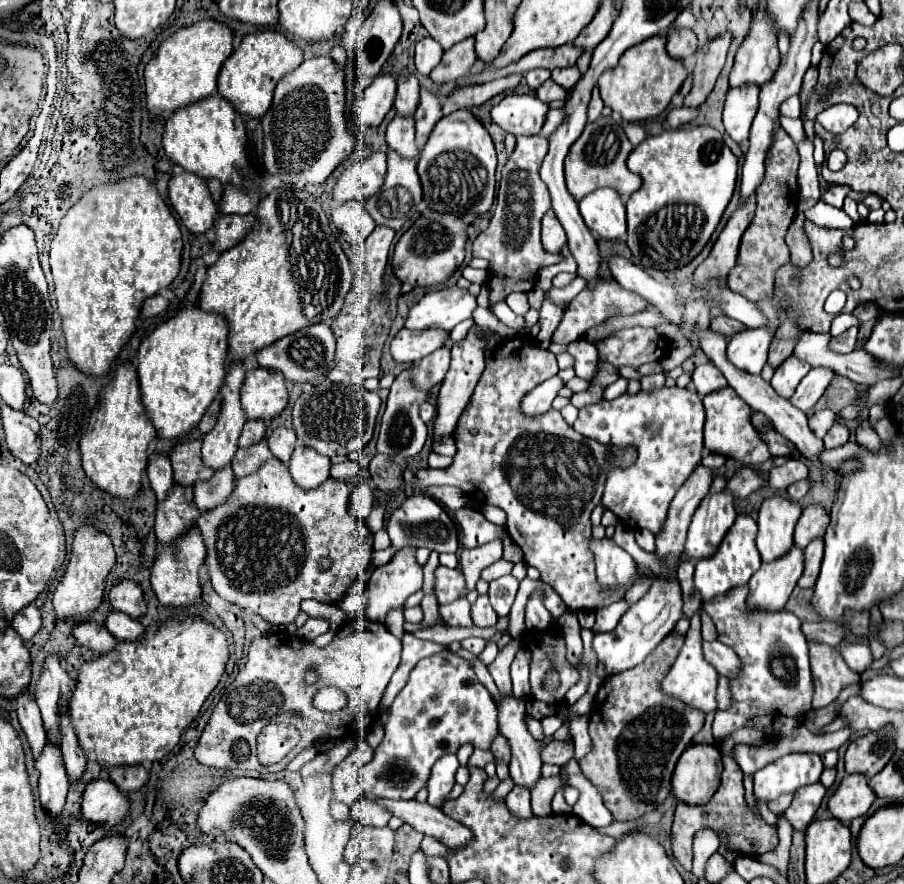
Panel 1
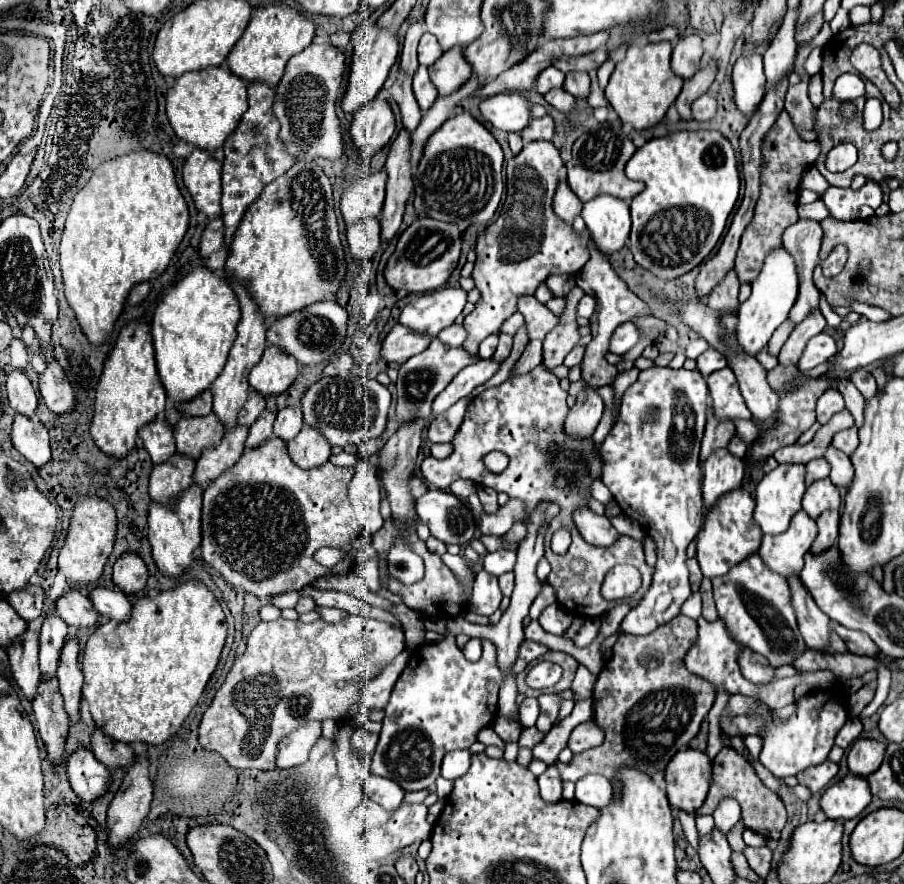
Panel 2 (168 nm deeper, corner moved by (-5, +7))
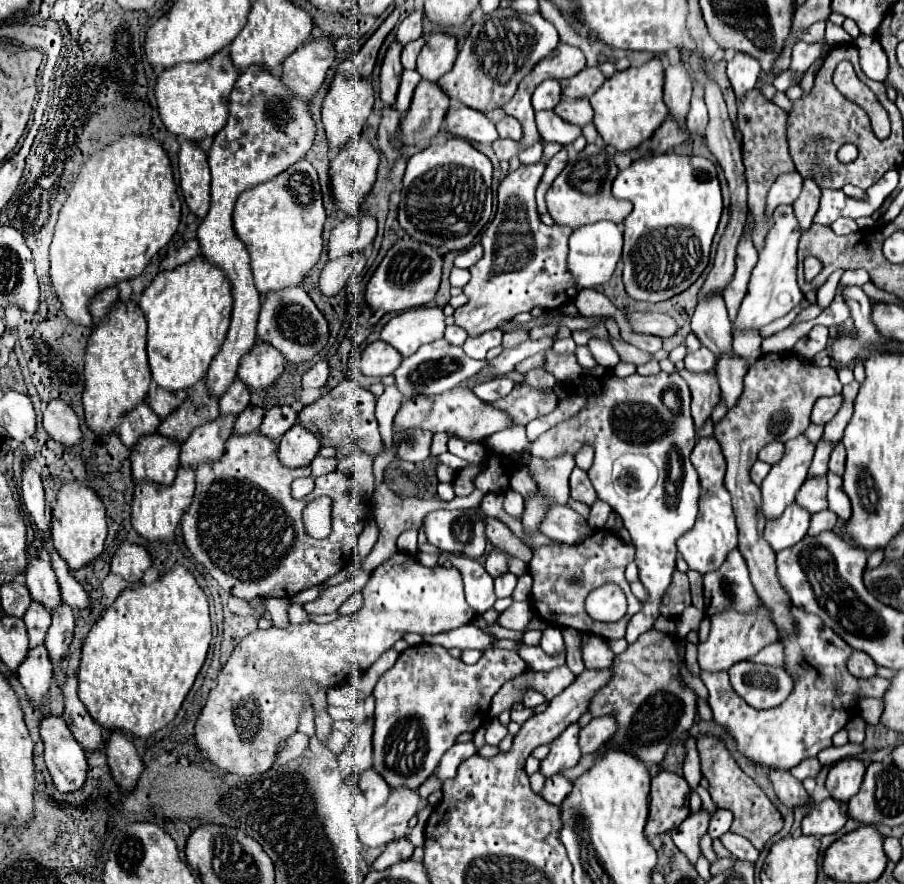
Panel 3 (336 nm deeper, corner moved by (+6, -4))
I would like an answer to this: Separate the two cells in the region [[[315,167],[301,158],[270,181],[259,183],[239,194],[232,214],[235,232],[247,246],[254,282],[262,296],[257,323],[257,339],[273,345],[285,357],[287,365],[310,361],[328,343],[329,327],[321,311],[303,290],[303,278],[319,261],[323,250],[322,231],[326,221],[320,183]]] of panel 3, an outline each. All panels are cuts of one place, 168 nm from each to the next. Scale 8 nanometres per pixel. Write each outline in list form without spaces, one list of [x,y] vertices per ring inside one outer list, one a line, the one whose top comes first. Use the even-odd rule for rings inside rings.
[[[301,158],[270,181],[239,194],[232,214],[235,232],[247,246],[254,282],[260,295],[299,286],[319,261],[326,221],[320,183],[315,167]]]
[[[299,286],[285,287],[279,291],[268,291],[262,296],[257,323],[257,339],[273,345],[285,357],[287,365],[310,361],[320,354],[328,343],[329,327],[321,311],[309,294]]]

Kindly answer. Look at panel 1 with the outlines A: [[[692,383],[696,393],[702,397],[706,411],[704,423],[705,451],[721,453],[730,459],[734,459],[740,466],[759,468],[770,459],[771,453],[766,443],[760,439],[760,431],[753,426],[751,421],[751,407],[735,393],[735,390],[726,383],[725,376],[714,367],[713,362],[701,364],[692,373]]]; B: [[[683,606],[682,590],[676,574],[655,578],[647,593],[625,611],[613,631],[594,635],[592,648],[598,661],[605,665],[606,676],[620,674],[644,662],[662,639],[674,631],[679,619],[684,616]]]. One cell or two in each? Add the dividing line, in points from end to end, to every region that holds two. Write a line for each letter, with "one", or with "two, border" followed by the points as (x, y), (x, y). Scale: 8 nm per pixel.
A: two, border (728, 384), (715, 390), (702, 397)
B: one

